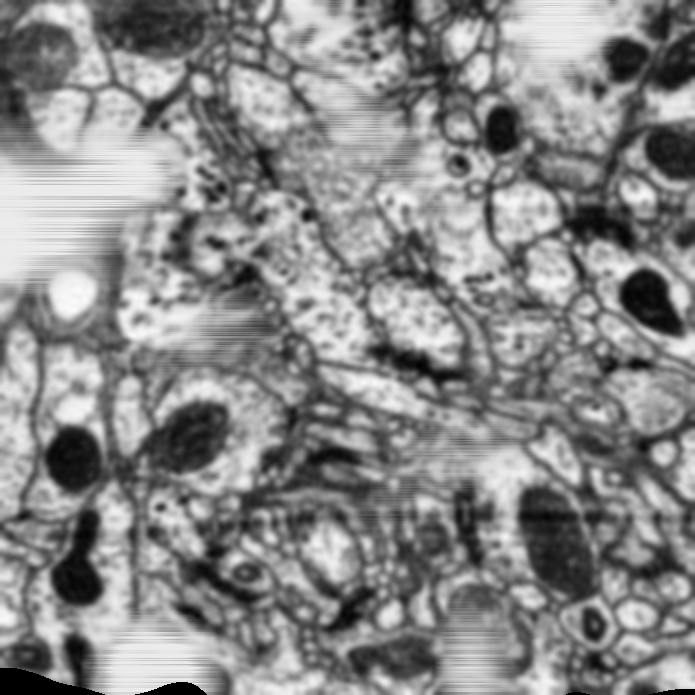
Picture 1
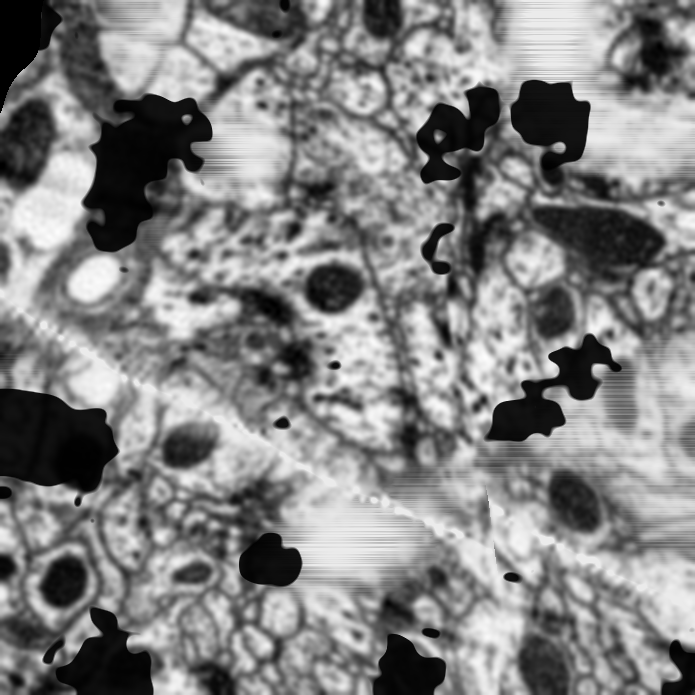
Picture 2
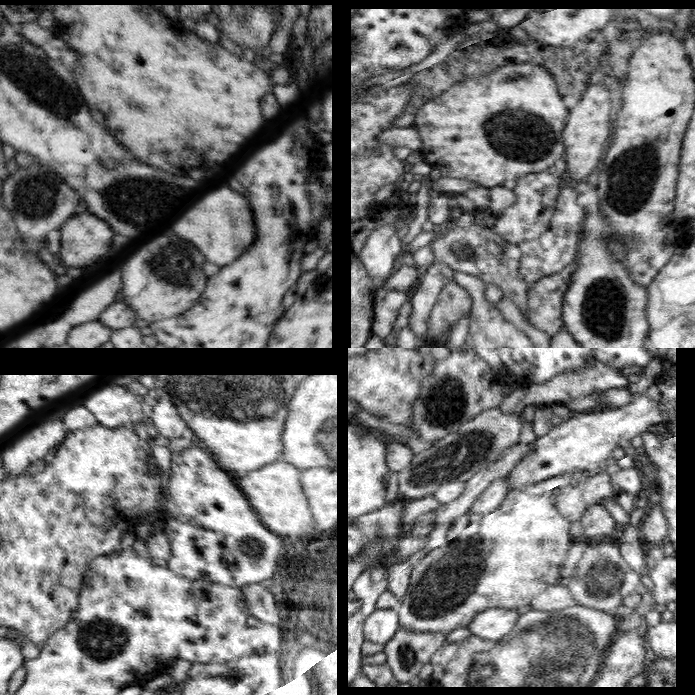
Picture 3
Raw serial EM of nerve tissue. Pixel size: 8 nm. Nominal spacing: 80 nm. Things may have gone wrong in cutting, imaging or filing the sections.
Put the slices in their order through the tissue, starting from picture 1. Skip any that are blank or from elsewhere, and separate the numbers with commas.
1, 3, 2

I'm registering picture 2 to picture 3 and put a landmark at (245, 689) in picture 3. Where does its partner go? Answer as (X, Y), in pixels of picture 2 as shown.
(180, 307)

